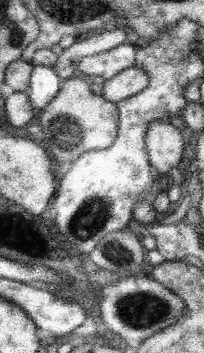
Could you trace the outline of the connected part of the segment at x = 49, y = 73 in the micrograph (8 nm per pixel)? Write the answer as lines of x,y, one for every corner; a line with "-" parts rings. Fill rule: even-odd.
32,64
31,80
27,92
34,110
42,109
58,95
64,80
55,74
52,66

